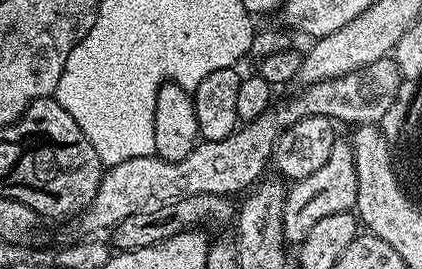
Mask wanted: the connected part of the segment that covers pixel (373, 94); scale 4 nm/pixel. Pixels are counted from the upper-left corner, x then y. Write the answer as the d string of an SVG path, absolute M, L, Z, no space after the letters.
M386 56L358 71L350 71L345 77L304 85L301 93L286 98L281 105L273 104L265 113L258 115L258 119L243 122L233 133L226 135L226 139L201 140L186 159L167 161L153 155L111 166L100 181L98 195L94 195L87 209L79 214L80 225L88 232L85 234L96 235L99 229L111 231L126 219L126 215L155 209L158 203L165 201L194 195L228 197L232 193L243 194L265 176L264 168L267 165L269 168L276 140L294 123L311 117L330 117L336 123L349 121L352 127L376 125L400 95L401 82L398 66L391 56Z

